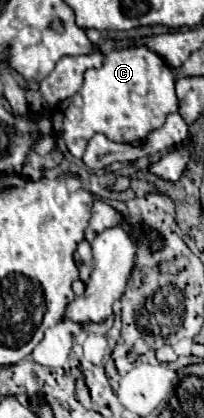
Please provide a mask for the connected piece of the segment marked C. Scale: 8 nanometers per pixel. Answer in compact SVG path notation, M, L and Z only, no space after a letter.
M115 40L101 42L99 50L105 54L103 66L99 70L87 70L81 90L75 96L57 104L57 108L53 110L51 120L53 120L55 136L65 140L69 152L75 158L83 156L83 148L89 142L89 136L93 136L93 132L101 132L113 142L133 142L133 140L145 138L149 132L161 128L161 124L165 124L167 114L177 112L177 108L179 108L177 96L175 96L175 76L173 76L171 68L165 64L165 60L145 46L117 50L115 44L117 44Z

